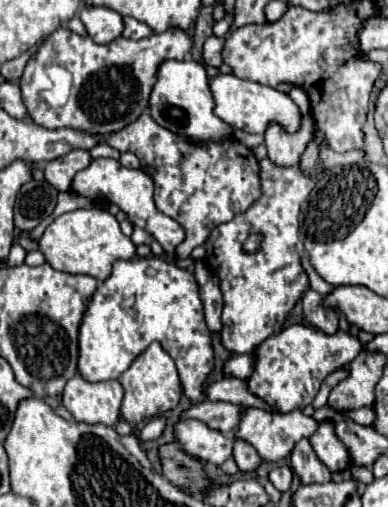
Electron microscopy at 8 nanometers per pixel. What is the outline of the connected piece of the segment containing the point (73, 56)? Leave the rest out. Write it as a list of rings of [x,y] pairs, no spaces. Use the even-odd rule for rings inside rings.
[[[59,27],[45,39],[39,53],[35,53],[27,63],[27,69],[21,77],[23,101],[29,109],[29,117],[45,129],[73,127],[93,135],[113,133],[133,123],[147,109],[157,67],[165,59],[185,59],[191,49],[193,35],[181,27],[171,27],[139,41],[117,37],[109,45],[97,45],[91,37],[81,37],[67,27]],[[53,63],[65,67],[73,75],[73,91],[63,107],[51,107],[41,97],[41,91],[49,91],[53,87],[45,73],[45,67]]]

